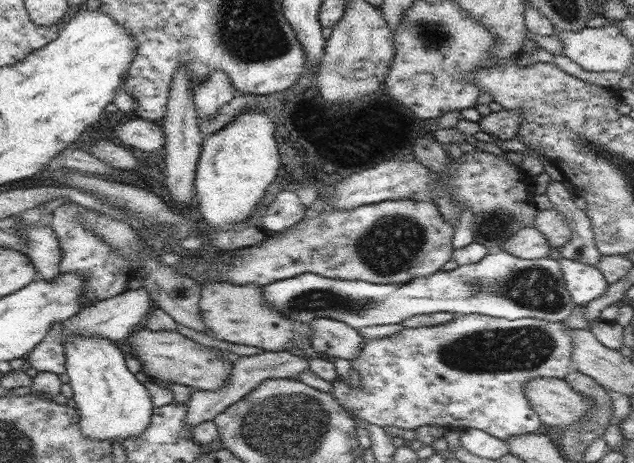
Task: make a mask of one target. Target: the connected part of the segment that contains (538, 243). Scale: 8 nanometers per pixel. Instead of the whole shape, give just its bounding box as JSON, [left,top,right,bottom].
[500,225,552,260]

